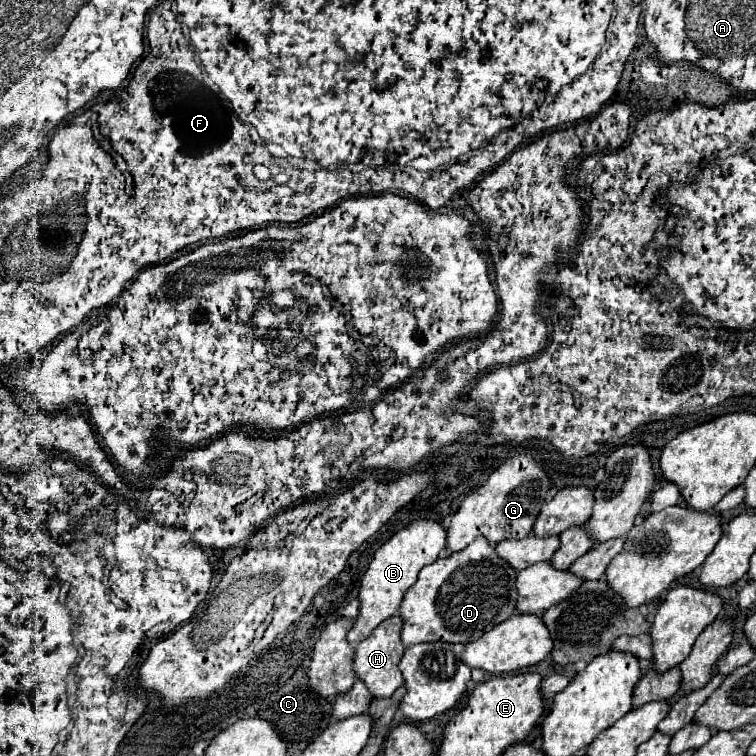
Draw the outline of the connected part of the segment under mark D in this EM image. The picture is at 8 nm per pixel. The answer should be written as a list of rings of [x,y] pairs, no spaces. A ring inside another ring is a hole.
[[[476,537],[466,549],[422,567],[418,581],[410,587],[400,607],[400,617],[404,619],[402,643],[406,647],[426,641],[468,645],[482,637],[516,611],[516,577],[518,571],[510,567],[484,537]]]

